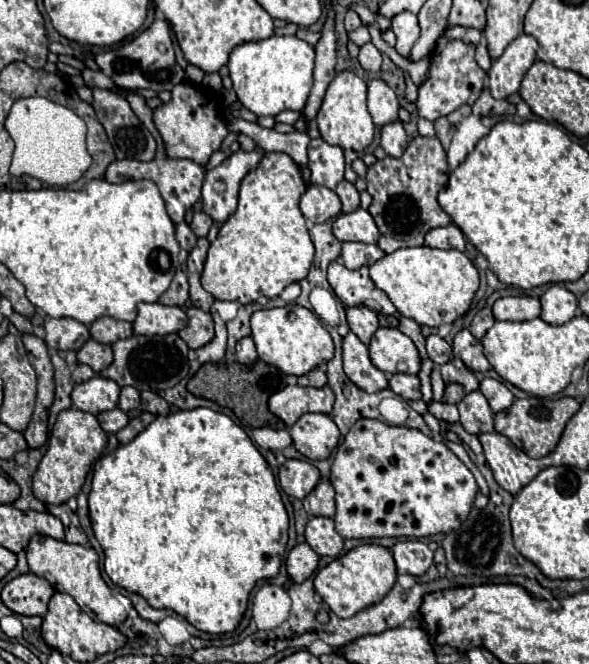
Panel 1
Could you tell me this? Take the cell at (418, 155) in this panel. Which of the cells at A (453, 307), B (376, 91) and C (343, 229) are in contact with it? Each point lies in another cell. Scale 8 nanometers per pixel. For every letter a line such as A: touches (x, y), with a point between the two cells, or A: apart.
A: touches (404, 247)
B: apart
C: touches (375, 225)

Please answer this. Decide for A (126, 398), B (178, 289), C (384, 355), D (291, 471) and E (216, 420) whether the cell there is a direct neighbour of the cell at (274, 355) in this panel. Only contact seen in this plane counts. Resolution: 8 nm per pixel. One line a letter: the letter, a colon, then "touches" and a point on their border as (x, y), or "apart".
A: apart
B: apart
C: apart
D: apart
E: apart

